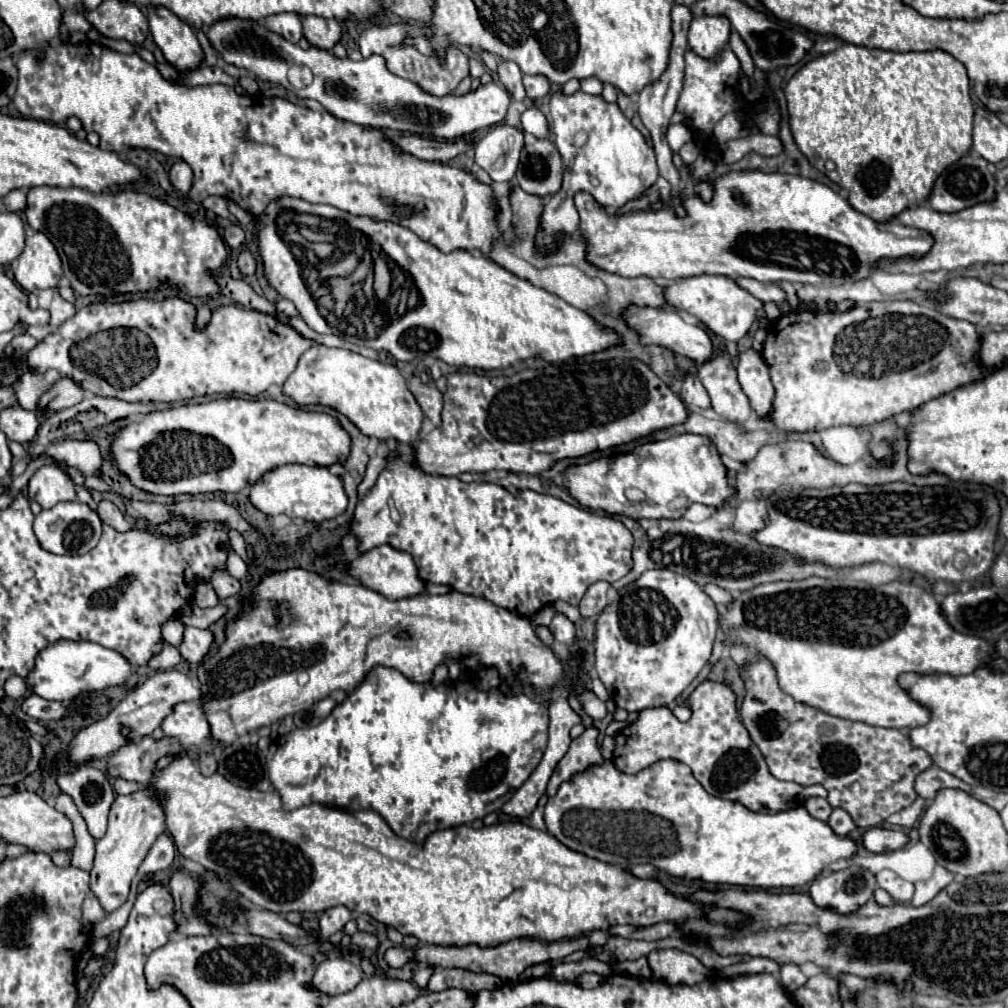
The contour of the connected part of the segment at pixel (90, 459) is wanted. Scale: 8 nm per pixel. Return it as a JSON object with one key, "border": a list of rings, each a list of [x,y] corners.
{"border":[[[56,441],[50,443],[42,455],[66,463],[68,467],[76,467],[82,473],[94,473],[102,479],[102,475],[98,473],[98,469],[102,467],[102,453],[96,441]]]}

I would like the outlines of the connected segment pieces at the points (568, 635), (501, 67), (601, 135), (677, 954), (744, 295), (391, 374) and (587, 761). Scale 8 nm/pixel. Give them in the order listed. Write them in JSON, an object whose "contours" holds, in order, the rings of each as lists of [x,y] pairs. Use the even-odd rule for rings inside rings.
{"contours":[[[[556,613],[552,623],[550,623],[550,633],[554,635],[556,641],[560,643],[566,643],[566,645],[572,645],[576,641],[576,629],[574,629],[574,623],[562,615],[562,613]]],[[[500,59],[500,61],[498,61],[498,75],[500,75],[502,85],[510,91],[510,95],[512,95],[516,101],[522,101],[522,99],[526,97],[524,85],[522,85],[522,71],[520,71],[520,67],[518,67],[514,61]]],[[[556,91],[550,97],[548,103],[548,119],[550,119],[550,131],[554,133],[554,145],[558,147],[562,161],[564,161],[564,181],[558,193],[550,199],[550,205],[554,215],[564,215],[570,211],[572,197],[576,191],[590,193],[598,203],[604,207],[622,207],[626,201],[636,199],[644,193],[646,187],[650,187],[658,177],[656,167],[656,155],[654,149],[646,143],[644,135],[630,123],[628,117],[620,111],[616,103],[606,103],[600,95],[588,95],[584,91],[576,91],[572,95],[564,95],[562,91]]],[[[654,949],[648,955],[648,963],[656,979],[672,985],[692,985],[700,983],[710,975],[694,955],[680,949]]],[[[726,275],[688,277],[668,285],[662,291],[662,295],[668,305],[672,305],[674,309],[682,313],[690,313],[700,323],[704,323],[710,331],[724,337],[726,341],[738,341],[740,337],[744,337],[756,319],[756,311],[762,309],[762,301],[758,301],[754,295],[742,289],[732,277],[726,277]]],[[[316,345],[310,347],[308,351],[302,353],[298,359],[298,365],[294,373],[286,379],[284,383],[284,395],[292,397],[298,405],[328,405],[340,413],[344,413],[348,419],[356,423],[360,431],[368,437],[376,437],[382,441],[402,441],[402,443],[414,443],[420,435],[422,429],[422,409],[418,407],[414,395],[408,391],[406,379],[400,375],[400,371],[382,361],[374,361],[368,357],[362,357],[360,353],[354,353],[350,349],[336,349],[336,347],[326,347],[326,345]]],[[[588,727],[580,737],[572,739],[568,753],[560,759],[560,763],[556,765],[556,769],[548,781],[548,787],[546,787],[548,797],[552,797],[556,793],[556,789],[560,787],[560,783],[564,779],[570,779],[576,771],[584,771],[584,767],[604,761],[600,755],[600,749],[596,745],[596,737],[598,737],[598,731],[594,727]]]]}

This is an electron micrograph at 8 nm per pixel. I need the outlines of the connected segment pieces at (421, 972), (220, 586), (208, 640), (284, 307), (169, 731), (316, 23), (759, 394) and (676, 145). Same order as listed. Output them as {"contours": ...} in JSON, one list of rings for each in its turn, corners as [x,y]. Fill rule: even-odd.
{"contours":[[[[418,963],[416,969],[414,969],[414,973],[416,973],[416,977],[414,977],[416,985],[418,985],[420,989],[424,989],[426,983],[428,983],[428,979],[430,979],[430,975],[432,975],[432,967],[420,967],[420,963]]],[[[226,569],[214,571],[210,583],[212,583],[212,587],[214,587],[214,591],[216,591],[216,595],[218,595],[220,599],[226,599],[226,597],[236,595],[236,593],[240,591],[238,579],[234,579]]],[[[184,627],[184,635],[182,635],[182,643],[180,643],[180,653],[182,657],[196,665],[200,663],[200,659],[208,653],[212,645],[212,633],[208,629],[198,629],[198,627]]],[[[280,299],[280,301],[276,301],[276,303],[274,303],[274,307],[276,307],[276,311],[278,311],[278,313],[284,313],[284,315],[286,315],[286,317],[290,317],[290,319],[292,319],[292,317],[300,317],[300,315],[298,315],[298,311],[296,311],[296,307],[294,307],[288,299]]],[[[184,701],[172,707],[172,713],[162,721],[162,731],[168,739],[184,745],[184,747],[212,747],[212,739],[208,739],[208,721],[204,719],[204,711],[200,711],[200,703]]],[[[308,15],[302,19],[302,25],[304,25],[304,37],[310,41],[310,45],[332,49],[334,43],[340,41],[342,25],[336,19]]],[[[746,349],[738,357],[738,381],[748,395],[752,409],[758,417],[766,417],[772,411],[774,387],[768,375],[768,365],[764,363],[762,355],[754,349]]],[[[684,123],[680,125],[670,125],[668,127],[668,133],[666,133],[666,139],[668,139],[668,145],[672,151],[678,151],[686,141],[692,139],[692,133],[688,131],[688,127]]]]}

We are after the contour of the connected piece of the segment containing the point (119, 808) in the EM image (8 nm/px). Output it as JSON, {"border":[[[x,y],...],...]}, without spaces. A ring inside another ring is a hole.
{"border":[[[142,787],[130,795],[118,795],[108,819],[106,835],[96,841],[96,859],[90,871],[90,887],[92,893],[100,899],[102,907],[112,913],[122,907],[130,893],[130,883],[138,873],[140,863],[148,855],[152,843],[166,831],[166,813],[160,797],[156,797],[156,789]]]}

